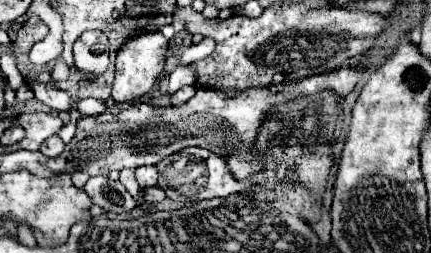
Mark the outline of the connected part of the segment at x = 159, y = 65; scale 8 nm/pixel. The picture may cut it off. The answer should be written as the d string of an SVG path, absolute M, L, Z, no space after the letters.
M160 31L138 35L138 39L130 39L130 43L122 45L116 55L116 79L112 85L112 97L118 103L126 103L146 95L160 77L160 73L164 71L166 49L168 49L168 39Z

